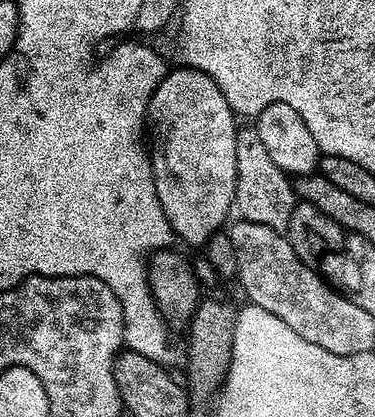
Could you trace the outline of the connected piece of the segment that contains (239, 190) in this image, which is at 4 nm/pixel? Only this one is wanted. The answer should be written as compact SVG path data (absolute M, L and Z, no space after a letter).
M253 127L236 128L237 135L237 187L235 188L234 208L244 221L261 223L270 229L286 230L289 215L293 215L293 207L297 204L293 181L288 174L273 163L273 158L257 135Z

